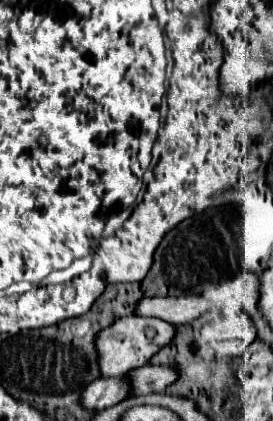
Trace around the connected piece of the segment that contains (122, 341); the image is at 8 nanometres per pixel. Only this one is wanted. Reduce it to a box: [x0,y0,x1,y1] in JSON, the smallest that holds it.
[96,316,176,376]

